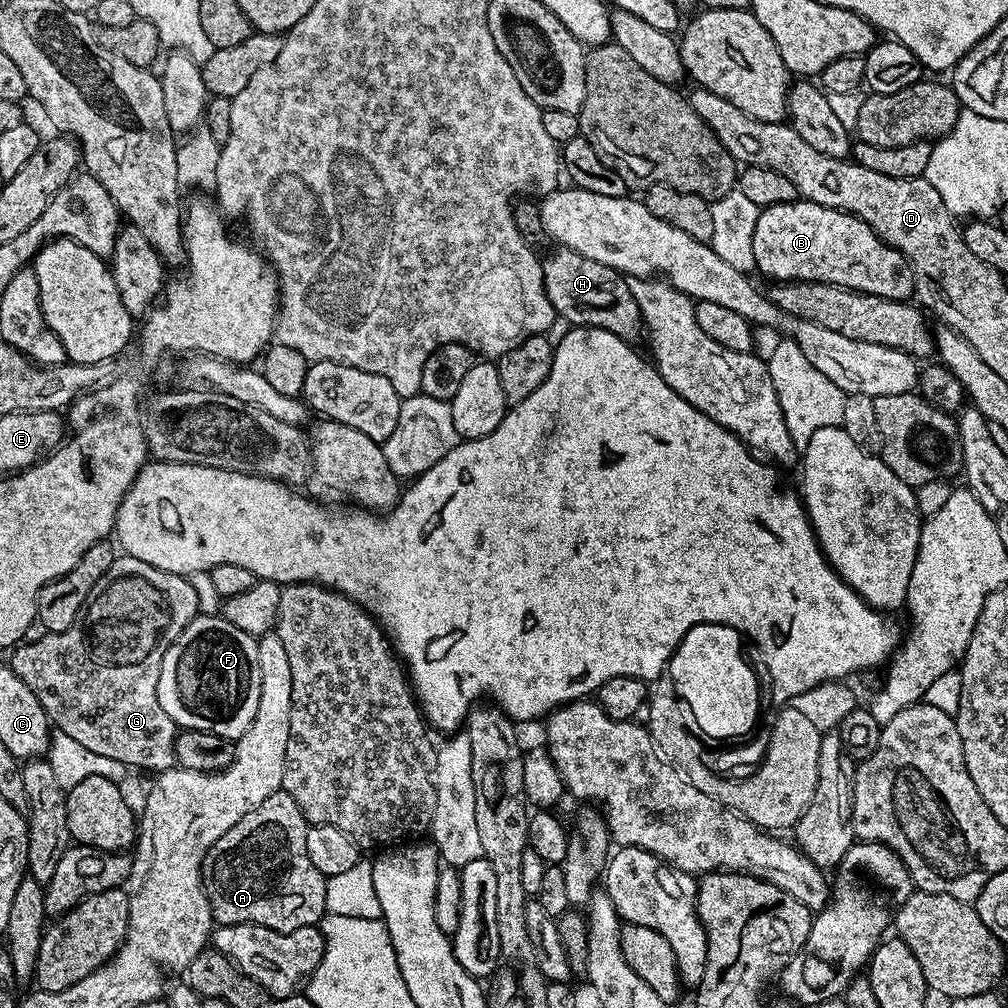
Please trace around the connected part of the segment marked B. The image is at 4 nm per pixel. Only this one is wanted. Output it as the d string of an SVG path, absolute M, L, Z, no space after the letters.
M797 198L759 209L753 248L755 271L769 276L772 282L809 280L837 284L901 302L907 301L916 290L916 280L902 253L878 238L857 216L818 206L813 200Z

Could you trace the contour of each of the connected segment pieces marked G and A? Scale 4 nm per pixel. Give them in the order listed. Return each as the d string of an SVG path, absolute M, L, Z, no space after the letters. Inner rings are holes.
M120 554L110 570L94 582L94 590L90 590L70 630L49 632L37 641L11 649L12 672L34 690L34 698L42 702L53 729L68 734L95 754L117 759L129 769L146 768L151 774L166 772L176 767L174 742L178 725L158 702L158 674L166 650L198 613L198 596L189 577L170 574Z
M281 790L270 794L262 806L254 806L254 810L250 810L242 822L230 826L230 830L226 830L226 834L222 834L222 838L210 846L202 866L202 878L212 919L217 925L261 924L275 932L319 925L320 919L326 914L326 878L314 867L314 862L310 862L310 854L306 854L309 827L298 802Z

